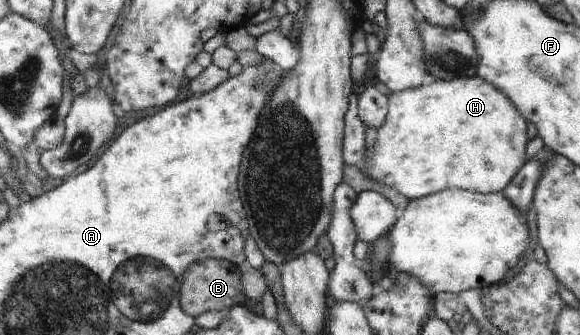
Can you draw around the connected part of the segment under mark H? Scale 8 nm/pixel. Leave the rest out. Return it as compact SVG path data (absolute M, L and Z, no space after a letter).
M482 77L453 78L449 81L431 80L430 84L422 85L420 88L393 92L388 98L388 114L384 124L377 129L378 136L374 149L371 151L372 154L369 157L369 154L366 153L359 167L362 168L364 166L362 171L367 177L376 179L380 184L391 186L408 199L421 199L438 191L453 188L466 189L475 193L502 193L517 176L517 172L527 163L526 144L528 144L528 134L526 134L524 115L519 112L517 106L505 92L502 92L498 87L490 84Z

